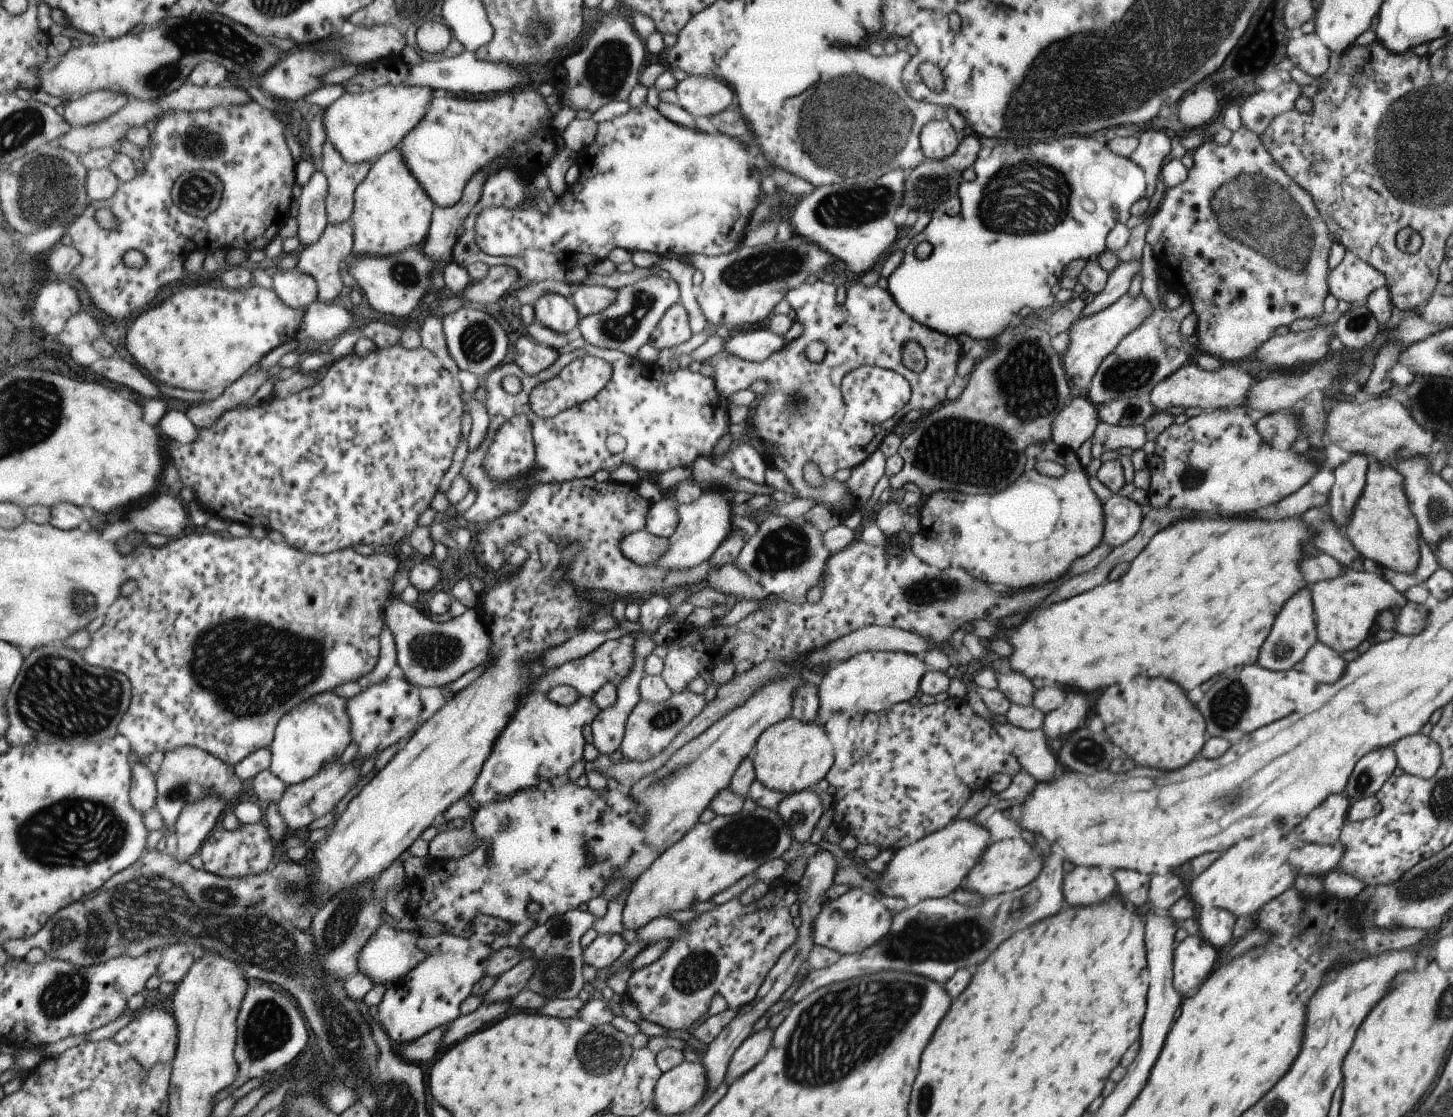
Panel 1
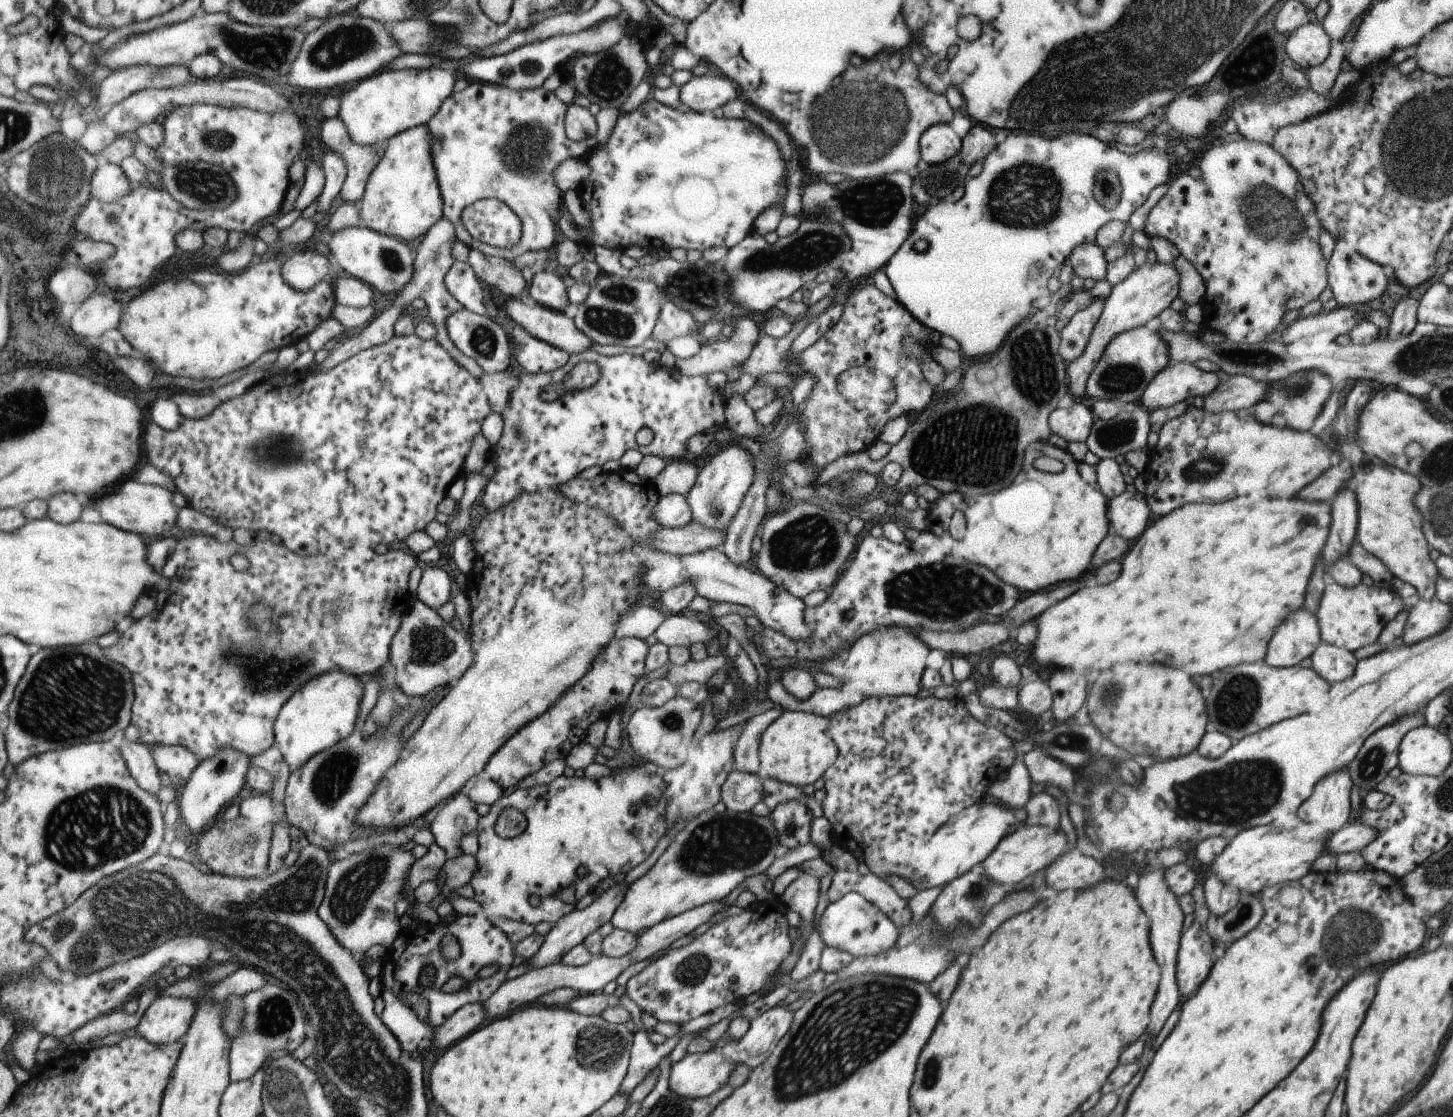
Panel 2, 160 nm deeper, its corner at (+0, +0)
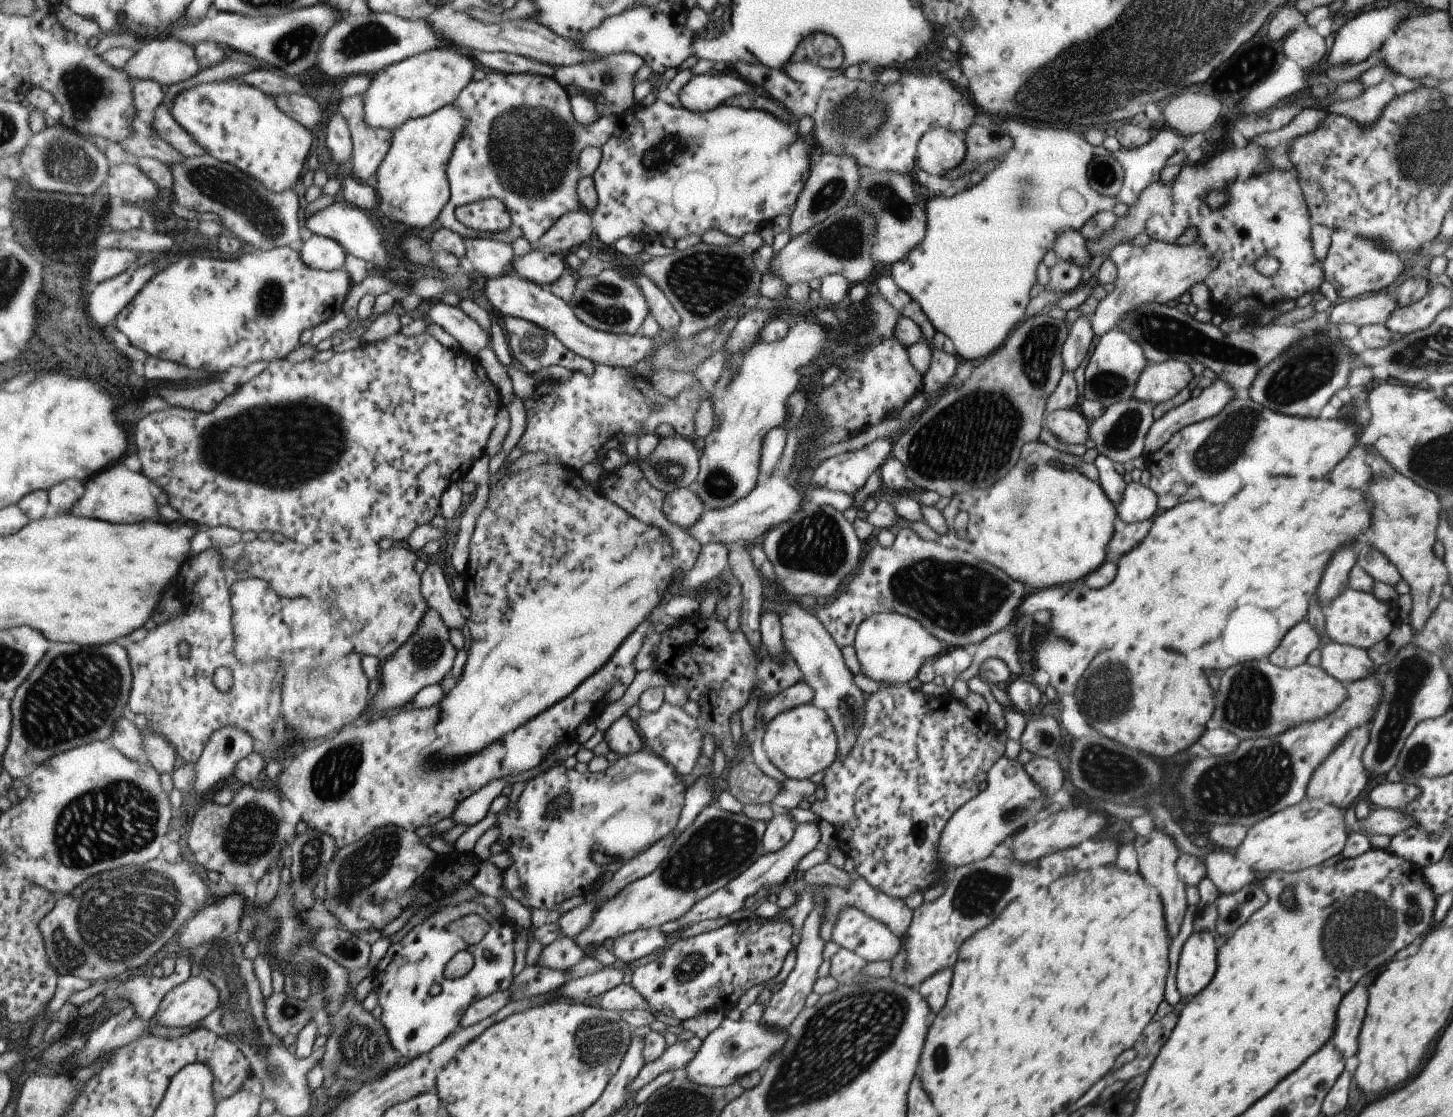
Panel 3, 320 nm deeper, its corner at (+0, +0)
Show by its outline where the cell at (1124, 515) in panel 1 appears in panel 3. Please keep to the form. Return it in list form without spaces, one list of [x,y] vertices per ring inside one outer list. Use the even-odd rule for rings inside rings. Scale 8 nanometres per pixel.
[[[1131,481],[1124,488],[1121,502],[1115,505],[1117,518],[1124,523],[1153,518],[1153,514],[1158,512],[1156,500],[1155,493],[1149,487],[1144,486],[1139,481]]]

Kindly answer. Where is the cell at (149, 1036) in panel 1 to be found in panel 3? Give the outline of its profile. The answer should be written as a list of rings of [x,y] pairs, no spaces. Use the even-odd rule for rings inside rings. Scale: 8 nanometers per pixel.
[[[199,972],[166,994],[155,1017],[161,1026],[191,1026],[217,1010],[221,1003],[218,986]]]

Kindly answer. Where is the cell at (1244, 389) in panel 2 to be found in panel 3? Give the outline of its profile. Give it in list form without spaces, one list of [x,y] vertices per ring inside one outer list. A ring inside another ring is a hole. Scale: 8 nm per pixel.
[[[1216,379],[1197,396],[1189,397],[1153,421],[1144,436],[1143,455],[1157,452],[1180,428],[1213,416],[1234,394],[1230,386]]]

